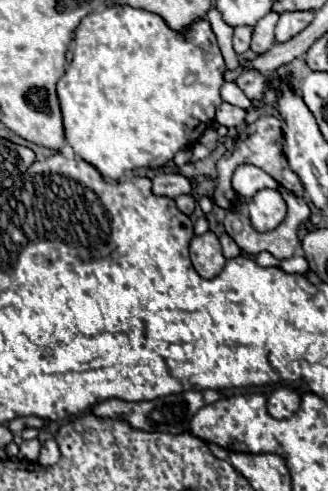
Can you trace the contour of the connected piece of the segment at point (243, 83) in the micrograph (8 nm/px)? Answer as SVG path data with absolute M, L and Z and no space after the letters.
M249 70L245 74L239 74L235 78L235 84L243 90L243 94L249 100L261 100L263 98L263 90L265 90L265 76L263 74Z

